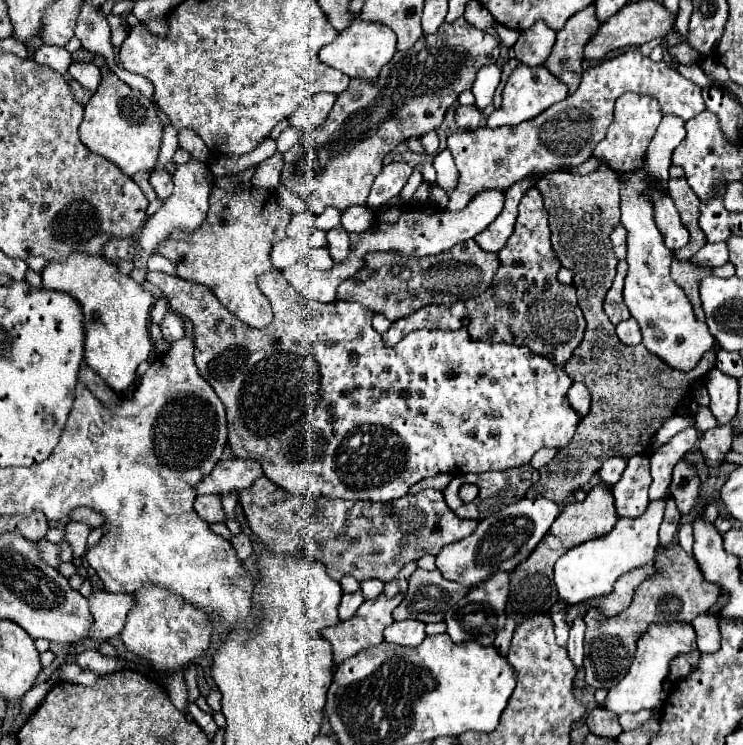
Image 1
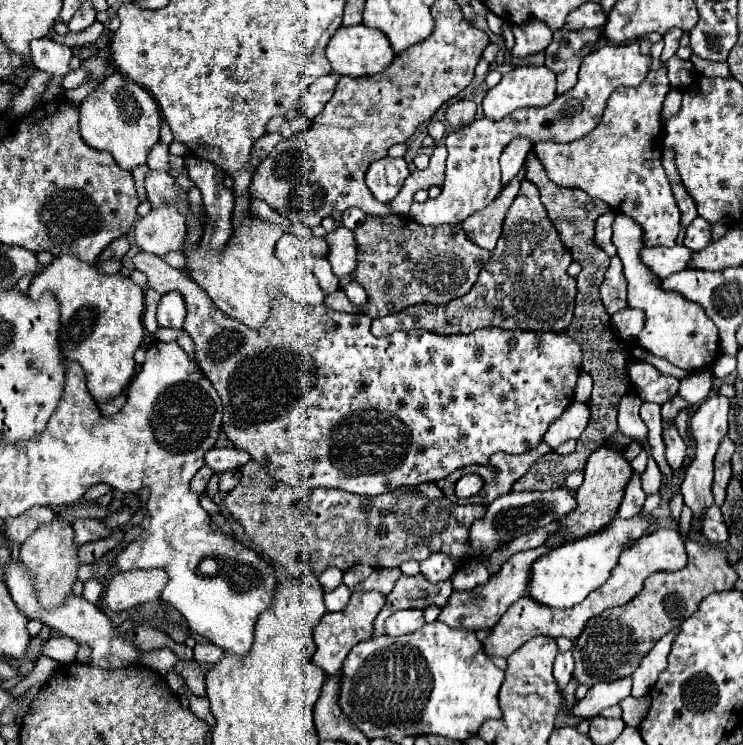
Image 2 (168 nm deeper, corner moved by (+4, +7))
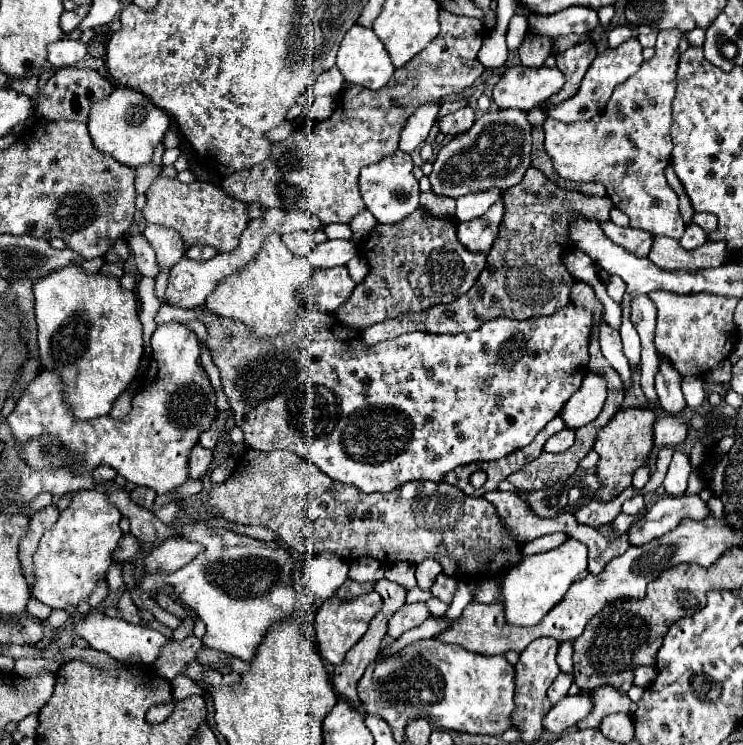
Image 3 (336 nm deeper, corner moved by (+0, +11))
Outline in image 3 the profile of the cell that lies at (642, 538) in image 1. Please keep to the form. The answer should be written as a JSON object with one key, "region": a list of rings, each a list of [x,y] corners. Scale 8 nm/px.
{"region":[[[570,538],[558,548],[542,554],[526,556],[520,566],[512,568],[504,578],[504,610],[506,620],[516,626],[538,624],[562,598],[574,580],[588,568],[588,546]]]}

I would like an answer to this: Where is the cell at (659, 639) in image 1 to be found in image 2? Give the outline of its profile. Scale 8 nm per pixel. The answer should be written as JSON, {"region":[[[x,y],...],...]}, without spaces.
{"region":[[[622,678],[622,680],[616,680],[616,682],[602,682],[602,684],[596,684],[592,686],[586,696],[582,700],[578,700],[574,706],[570,706],[564,714],[568,716],[576,716],[576,718],[594,718],[600,714],[600,710],[608,708],[608,706],[614,706],[618,704],[622,698],[631,695],[632,678]]]}

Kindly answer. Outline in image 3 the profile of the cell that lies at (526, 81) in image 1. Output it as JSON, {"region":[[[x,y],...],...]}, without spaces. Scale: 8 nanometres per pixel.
{"region":[[[514,66],[508,68],[494,86],[492,100],[500,110],[518,108],[528,112],[534,106],[542,106],[562,86],[564,74],[558,68]]]}

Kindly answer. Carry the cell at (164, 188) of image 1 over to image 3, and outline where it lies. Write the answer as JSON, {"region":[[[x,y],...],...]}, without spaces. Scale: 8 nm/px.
{"region":[[[158,176],[150,184],[146,198],[148,198],[148,202],[142,210],[146,222],[174,228],[176,232],[180,232],[182,240],[190,246],[208,244],[208,246],[214,246],[218,252],[230,252],[238,246],[238,238],[248,224],[246,204],[226,196],[222,192],[222,188],[218,188],[210,182],[196,180],[192,184],[182,184],[176,178]]]}

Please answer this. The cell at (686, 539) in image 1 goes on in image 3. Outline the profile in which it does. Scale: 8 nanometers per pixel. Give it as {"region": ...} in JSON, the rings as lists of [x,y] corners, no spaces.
{"region":[[[674,452],[672,462],[668,466],[666,478],[664,478],[664,490],[670,496],[680,496],[686,492],[686,482],[688,482],[688,474],[690,474],[690,460],[686,454],[682,452]]]}

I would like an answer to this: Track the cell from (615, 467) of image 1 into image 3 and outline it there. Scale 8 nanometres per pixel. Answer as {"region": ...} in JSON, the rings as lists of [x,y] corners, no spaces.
{"region":[[[670,416],[664,420],[658,420],[654,424],[654,446],[678,444],[686,438],[686,432],[688,432],[688,426],[680,416],[678,420],[670,420]]]}

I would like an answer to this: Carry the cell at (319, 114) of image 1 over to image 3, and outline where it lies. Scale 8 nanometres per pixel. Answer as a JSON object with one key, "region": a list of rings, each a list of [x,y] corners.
{"region":[[[334,66],[330,68],[328,72],[320,74],[314,82],[314,96],[320,98],[320,96],[336,96],[340,90],[342,90],[342,84],[344,84],[344,76],[342,72]]]}

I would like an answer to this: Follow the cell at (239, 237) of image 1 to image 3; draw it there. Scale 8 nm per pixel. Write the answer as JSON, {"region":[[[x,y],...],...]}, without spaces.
{"region":[[[270,234],[260,252],[238,272],[226,276],[206,298],[206,308],[224,318],[244,322],[254,330],[256,336],[278,336],[290,328],[290,318],[302,308],[298,292],[302,284],[312,280],[315,268],[308,258],[296,258],[280,240],[280,234]]]}

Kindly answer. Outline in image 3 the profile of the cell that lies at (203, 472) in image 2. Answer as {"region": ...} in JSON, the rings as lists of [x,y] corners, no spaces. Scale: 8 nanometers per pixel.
{"region":[[[200,444],[194,448],[194,452],[190,452],[190,464],[188,464],[188,470],[190,470],[190,478],[192,480],[200,480],[202,476],[206,476],[210,472],[210,464],[214,460],[214,454],[212,450],[206,450],[202,448]]]}

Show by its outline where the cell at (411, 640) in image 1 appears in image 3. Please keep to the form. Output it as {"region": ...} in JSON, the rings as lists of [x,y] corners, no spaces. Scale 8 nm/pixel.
{"region":[[[406,604],[390,618],[388,634],[396,640],[410,628],[420,626],[426,618],[430,618],[430,610],[426,608],[426,604]]]}

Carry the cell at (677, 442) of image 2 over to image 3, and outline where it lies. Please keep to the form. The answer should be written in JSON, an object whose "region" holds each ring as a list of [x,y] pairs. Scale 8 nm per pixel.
{"region":[[[662,360],[660,364],[662,364],[662,368],[660,368],[658,376],[656,376],[656,392],[658,392],[660,406],[670,416],[678,416],[686,408],[684,396],[682,396],[682,390],[680,390],[682,376],[678,374],[678,370],[668,360]]]}

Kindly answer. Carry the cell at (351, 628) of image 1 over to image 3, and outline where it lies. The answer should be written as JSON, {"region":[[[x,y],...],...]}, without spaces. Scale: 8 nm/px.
{"region":[[[370,592],[370,594],[364,594],[364,596],[352,598],[352,600],[340,600],[340,598],[326,600],[320,606],[320,610],[318,610],[318,614],[312,622],[312,626],[316,630],[318,646],[320,646],[320,656],[334,666],[342,664],[346,652],[366,634],[370,620],[378,614],[380,608],[382,608],[382,598],[380,598],[378,592]]]}

